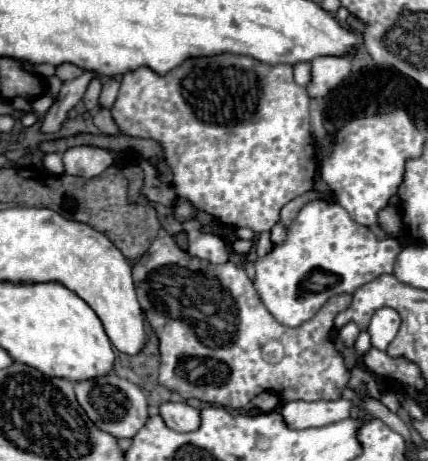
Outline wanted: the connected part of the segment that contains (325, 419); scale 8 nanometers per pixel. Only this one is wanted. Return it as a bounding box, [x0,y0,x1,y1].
[280,400,352,430]

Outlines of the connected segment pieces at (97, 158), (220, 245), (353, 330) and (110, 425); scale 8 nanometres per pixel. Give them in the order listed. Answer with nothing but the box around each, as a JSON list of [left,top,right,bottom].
[[62,146,114,178],[184,220,228,264],[340,322,360,346],[74,374,148,438]]

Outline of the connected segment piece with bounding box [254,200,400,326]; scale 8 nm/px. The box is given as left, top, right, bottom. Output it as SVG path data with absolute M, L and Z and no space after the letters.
M318 200L318 206L304 206L286 230L286 242L274 246L270 254L256 260L254 286L270 310L284 326L300 326L322 306L340 294L354 294L360 286L382 274L394 272L400 244L396 238L376 238L366 226L356 224L336 202Z

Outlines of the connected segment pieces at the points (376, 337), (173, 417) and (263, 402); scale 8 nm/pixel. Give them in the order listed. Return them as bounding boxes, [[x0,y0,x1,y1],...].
[[368,308,400,350],[160,402,198,432],[252,392,280,412]]

